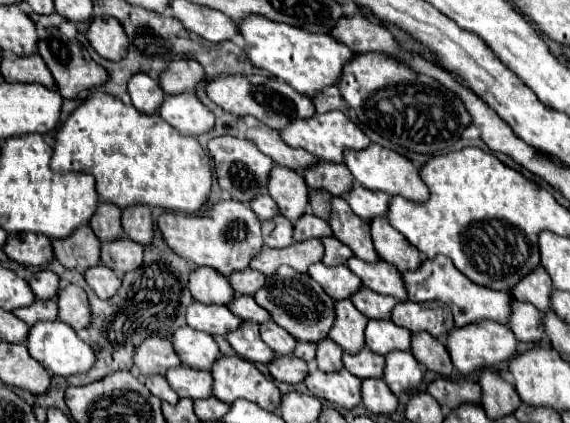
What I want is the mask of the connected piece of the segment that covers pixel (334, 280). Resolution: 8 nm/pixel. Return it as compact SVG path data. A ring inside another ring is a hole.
M321 261L313 263L309 267L309 275L335 299L349 299L351 293L355 293L361 285L359 277L347 269L347 265L337 265L337 267L327 267Z

